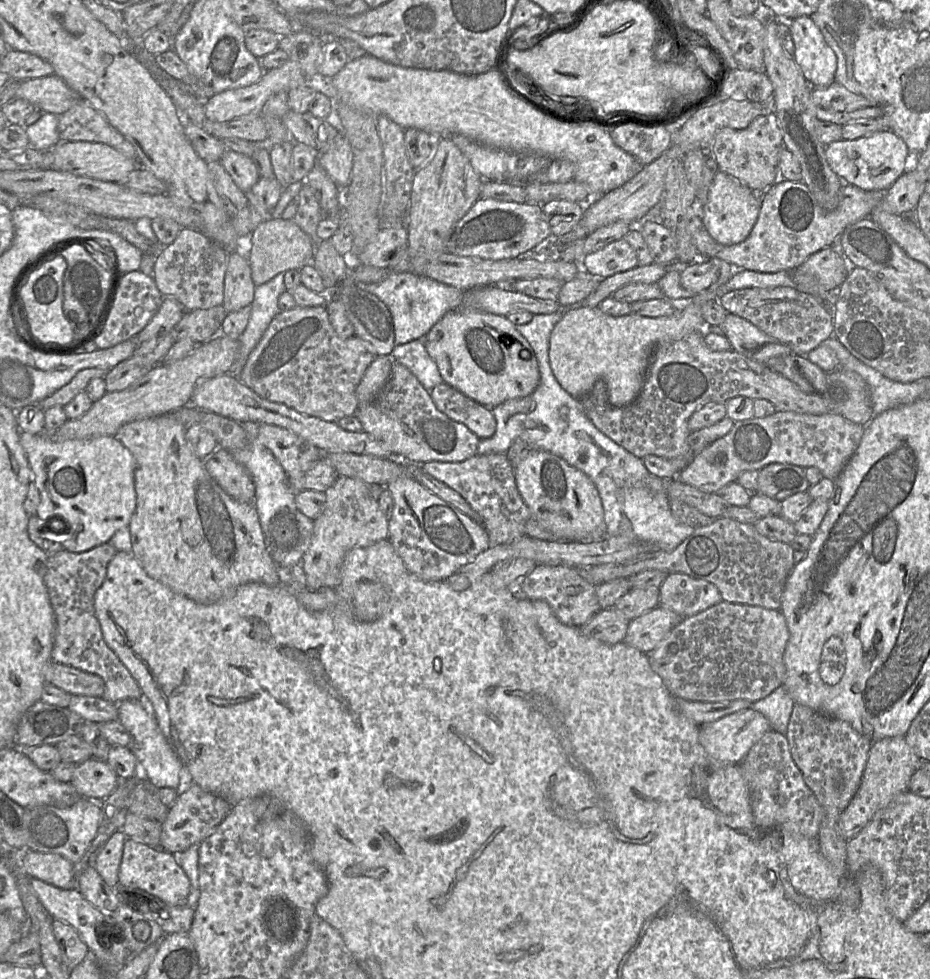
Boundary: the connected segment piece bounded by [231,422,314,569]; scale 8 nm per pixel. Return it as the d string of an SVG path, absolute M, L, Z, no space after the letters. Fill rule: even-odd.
M244 422L240 424L247 434L248 443L246 447L234 449L231 453L234 459L248 470L253 479L254 505L271 558L278 567L292 569L298 564L302 565L302 557L309 547L313 533L313 519L304 515L296 507L296 492L292 489L287 474L271 451L258 441L259 424L265 423Z

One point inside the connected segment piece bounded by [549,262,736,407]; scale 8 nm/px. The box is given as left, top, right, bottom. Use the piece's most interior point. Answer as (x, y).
(586, 345)

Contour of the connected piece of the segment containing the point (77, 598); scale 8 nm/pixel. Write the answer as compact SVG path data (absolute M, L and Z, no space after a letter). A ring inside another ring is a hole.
M107 542L80 553L64 549L50 554L44 582L55 615L51 660L101 677L105 683L102 698L118 704L126 699L140 699L142 691L116 653L106 644L95 615L94 595L102 585L108 563L116 552Z

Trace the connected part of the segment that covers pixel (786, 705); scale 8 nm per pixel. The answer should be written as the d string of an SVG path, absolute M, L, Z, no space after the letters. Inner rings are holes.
M783 686L767 697L751 703L750 709L760 712L768 720L771 730L786 735L795 702Z

